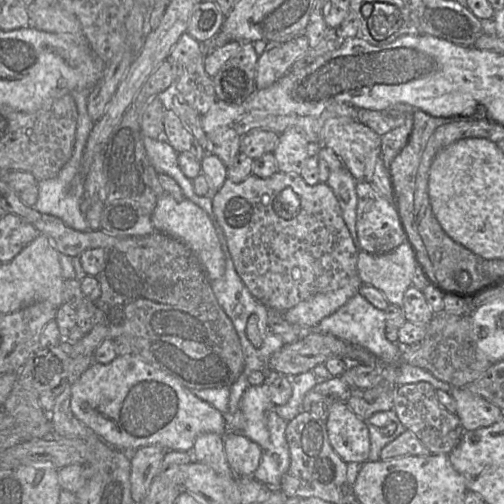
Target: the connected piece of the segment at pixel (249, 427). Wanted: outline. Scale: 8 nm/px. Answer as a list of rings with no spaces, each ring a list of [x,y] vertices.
[[[268,383],[250,385],[241,398],[240,409],[245,417],[245,428],[242,434],[257,443],[262,450],[259,466],[252,474],[252,478],[270,489],[279,489],[281,478],[290,464],[289,446],[285,437],[288,421],[277,414],[275,405],[269,398]]]

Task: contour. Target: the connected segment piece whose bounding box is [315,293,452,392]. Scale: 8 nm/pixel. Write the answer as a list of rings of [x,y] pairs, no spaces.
[[[360,293],[354,295],[333,314],[322,319],[317,324],[315,329],[315,332],[331,334],[345,342],[351,343],[361,348],[365,348],[383,363],[396,367],[396,384],[398,386],[417,382],[427,382],[435,389],[440,389],[442,391],[448,392],[452,388],[450,384],[438,380],[430,372],[418,367],[414,367],[402,361],[401,345],[406,344],[391,342],[387,339],[384,310],[376,308]]]

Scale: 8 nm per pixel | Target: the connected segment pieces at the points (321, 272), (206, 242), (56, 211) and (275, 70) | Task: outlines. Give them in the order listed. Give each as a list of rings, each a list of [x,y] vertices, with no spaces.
[[[277,172],[268,178],[250,175],[244,181],[235,183],[229,178],[212,198],[213,212],[217,223],[223,229],[227,246],[233,260],[235,270],[252,296],[268,309],[284,312],[312,296],[336,290],[346,283],[346,277],[357,273],[357,259],[360,250],[355,246],[351,234],[343,220],[339,203],[326,183],[308,185],[300,174]]]
[[[170,195],[161,196],[152,213],[151,221],[158,232],[166,233],[186,244],[197,256],[211,282],[225,272],[225,257],[214,225],[207,213],[188,199],[178,201]]]
[[[72,154],[69,161],[66,165],[61,169],[58,175],[51,179],[37,181],[37,185],[39,188],[39,195],[36,203],[33,208],[42,214],[51,215],[62,220],[68,227],[75,229],[77,231],[89,231],[89,224],[81,211],[81,203],[84,198],[85,191],[85,178],[83,178],[83,174],[81,172],[81,164],[83,163],[83,155],[82,161],[80,162],[79,155]]]
[[[302,34],[284,42],[267,42],[256,67],[256,90],[270,87],[284,77],[310,50],[307,37]]]

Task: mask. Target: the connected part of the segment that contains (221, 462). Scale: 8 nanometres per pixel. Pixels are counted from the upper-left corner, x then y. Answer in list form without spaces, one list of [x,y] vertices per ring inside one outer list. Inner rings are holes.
[[[216,433],[200,434],[190,451],[198,462],[208,465],[220,476],[239,478],[227,462],[224,450],[224,435]]]

